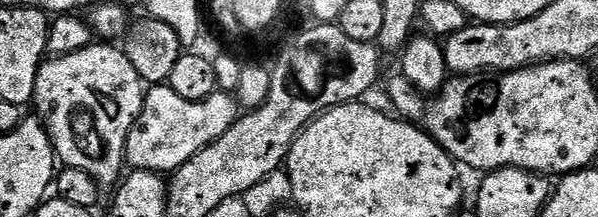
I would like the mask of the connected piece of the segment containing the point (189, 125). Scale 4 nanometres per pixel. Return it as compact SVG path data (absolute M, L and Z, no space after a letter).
M155 84L146 91L143 107L127 137L126 165L131 170L152 170L170 175L180 170L197 152L219 139L240 115L238 101L230 94L215 91L205 101L191 102L177 96L169 84Z

